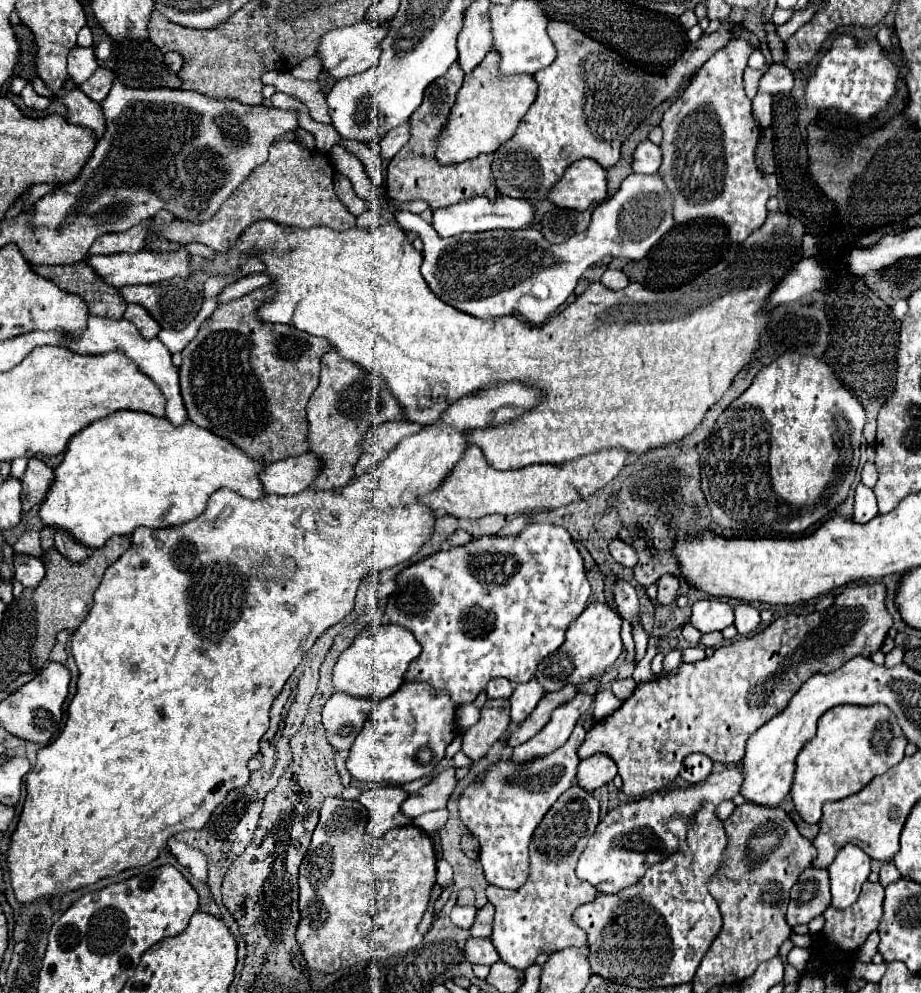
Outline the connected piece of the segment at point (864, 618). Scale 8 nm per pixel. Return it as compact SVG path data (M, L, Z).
M885 584L847 588L837 594L835 604L825 612L813 612L809 616L781 616L761 632L717 648L711 658L703 658L693 664L683 662L667 678L639 684L615 714L607 716L587 732L585 742L579 746L579 758L589 758L597 752L609 754L619 768L623 792L629 798L667 790L667 786L679 776L685 756L693 752L707 754L713 762L739 764L745 754L747 738L763 726L763 722L779 714L807 678L819 672L829 674L847 660L855 656L871 656L881 648L889 628L893 626L893 618L885 604L885 592Z

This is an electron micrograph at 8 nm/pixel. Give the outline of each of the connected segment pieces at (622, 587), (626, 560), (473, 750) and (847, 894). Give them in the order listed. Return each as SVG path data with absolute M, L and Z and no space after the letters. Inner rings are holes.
M619 580L619 584L613 590L613 596L615 596L615 602L617 602L623 618L627 618L629 622L639 618L639 600L637 600L635 588L629 582Z
M611 538L611 542L609 542L609 552L611 552L611 556L615 558L615 562L619 562L621 566L633 568L635 562L637 562L635 548L633 548L631 544L623 542L621 538Z
M487 700L481 710L481 720L463 732L465 756L471 762L485 758L489 748L505 736L509 724L509 700Z
M847 844L827 870L831 878L831 906L847 908L859 898L861 886L871 874L871 858L859 846Z

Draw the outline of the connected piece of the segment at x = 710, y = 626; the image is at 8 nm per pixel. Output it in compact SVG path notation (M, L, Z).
M697 600L691 612L691 624L701 632L723 630L733 624L733 608L721 600Z

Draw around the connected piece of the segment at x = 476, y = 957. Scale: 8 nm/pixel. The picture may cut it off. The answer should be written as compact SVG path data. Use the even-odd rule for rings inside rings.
M469 938L465 944L465 954L471 964L487 964L491 966L493 962L499 962L499 954L489 938Z

